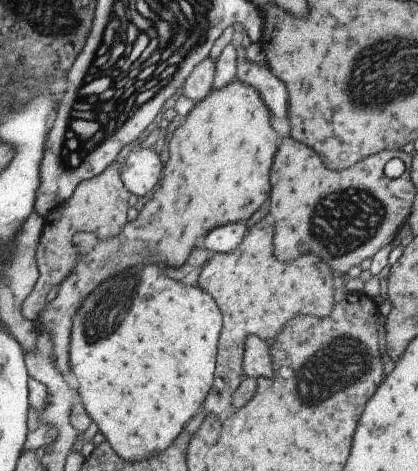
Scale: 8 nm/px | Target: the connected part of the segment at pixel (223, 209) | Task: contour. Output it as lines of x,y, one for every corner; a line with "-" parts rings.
237,78
230,84
230,86
226,86
226,88
222,88
222,90
212,90
202,102
198,102
191,109
190,114
187,115
187,119
185,123
181,124
176,128
173,132
172,137
172,148
170,148
170,162
168,162
168,170
166,170
166,176
164,176
164,182
162,182
162,188
160,188
160,192
156,192
156,196
147,202
139,212
136,219
132,222
128,222
126,224
126,228
116,236
116,238
106,238
106,240
102,240
102,238
96,238
94,234
86,234
86,232
80,232
80,234
76,234
76,237
73,238
74,244
76,244
76,248
78,248
78,252
80,252
80,262
76,264
76,268
70,272
70,276
62,282
62,286
59,286
58,290
53,294
53,299
51,303
46,303
46,308
44,308
44,312
39,316
39,325
37,326
37,332
44,333
48,332
50,336
52,336
52,340
54,340
54,362
56,368
65,377
70,378
72,380
73,374
71,372
71,342
72,342
72,326
74,326
74,318
76,314
78,314
78,310
82,308
82,304
84,304
84,300
100,286
100,284
104,284
104,282
108,282
110,278
114,278
114,276
118,276
118,272
122,272
122,270
128,270
128,268
132,268
132,266
138,266
138,264
142,264
142,266
148,266
148,264
166,264
166,266
172,266
172,268
180,268
180,266
184,266
186,262
188,262
188,256
190,256
190,252
196,248
196,242
202,238
202,236
206,236
208,232
212,232
214,228
218,228
218,226
224,226
226,224
232,224
232,222
240,222
240,220
248,220
268,198
271,197
271,170
273,167
273,161
275,160
274,156
278,152
278,134
276,130
274,130
274,126
272,126
272,120
270,120
270,114
272,114
272,110
266,106
266,102
264,102
264,98
262,98
262,94
254,88
254,86
248,86
248,84
244,84
244,82
240,82

